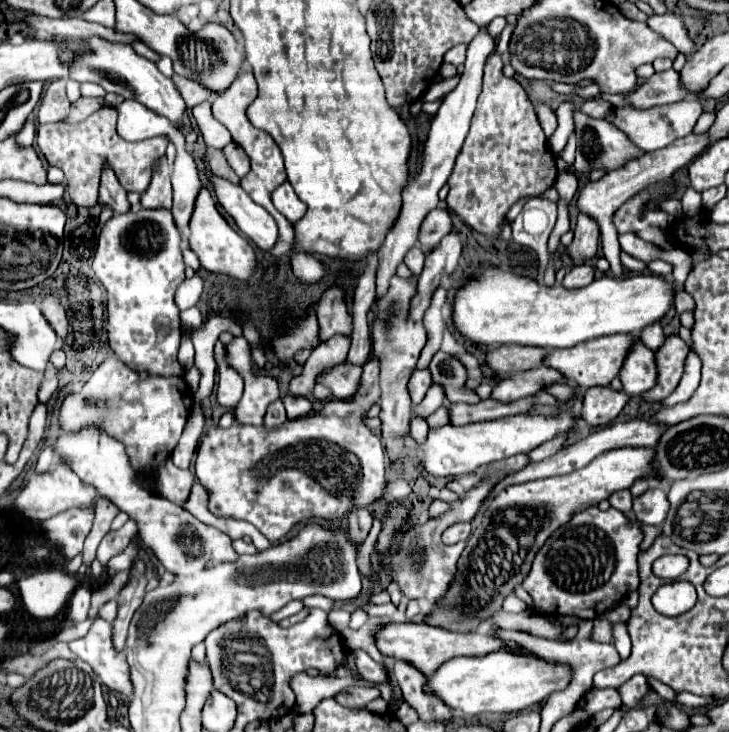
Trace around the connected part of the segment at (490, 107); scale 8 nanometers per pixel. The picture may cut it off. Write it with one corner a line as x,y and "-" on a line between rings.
492,52
484,66
484,86
472,116
470,132
448,178
448,210
458,214
474,230
496,236
514,202
544,194
558,176
554,152
542,132
534,106
524,88
502,74
504,54

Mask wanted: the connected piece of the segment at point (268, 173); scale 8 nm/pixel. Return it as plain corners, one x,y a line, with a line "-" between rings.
242,72
242,74
232,82
232,86
230,86
224,94
220,94
220,96
214,98
214,102
212,102
212,116
230,130
232,140
234,140
238,146
242,146
242,150
248,154
248,158
250,158
250,172
240,180
240,184
244,184
244,190
252,196
252,200
254,200
256,204
264,206
264,208
274,216
274,220
276,220
276,224
278,224
278,238
280,238
280,240
278,240
278,244
270,250
270,254
272,254
272,256
282,256
282,254
288,252
288,248
292,246
294,230
292,230
292,224
290,224
288,220
284,220
284,218
280,216
280,212
274,208
274,204
272,204
272,192
274,192
274,188
278,188
280,184
286,182
286,172
284,172
284,162
282,162
280,148
276,146
276,142
272,140
272,136
266,134
266,132
262,132
262,130
258,130
258,128
254,128
254,126
250,124
250,120
246,118
246,108
248,108
248,104
254,100
256,92
258,92
258,90
256,90
256,80
254,80
252,72

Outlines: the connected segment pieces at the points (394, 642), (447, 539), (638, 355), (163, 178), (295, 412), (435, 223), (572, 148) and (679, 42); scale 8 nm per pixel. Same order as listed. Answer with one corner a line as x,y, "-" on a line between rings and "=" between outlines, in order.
390,622
376,630
374,644
382,652
382,656
392,656
396,660
404,660
412,664
418,672
430,676
434,668
450,658
456,656
484,656
488,652
494,652
502,648
504,644
498,638
482,636
478,632
472,634
460,634
460,632
446,632
444,628
430,628
428,624
416,624
416,622
=
458,522
458,524
454,524
454,526
450,526
450,528
444,530
442,540
444,540
444,544
456,544
456,542
468,540
470,532
472,532
472,526
470,526
470,524
=
636,342
634,346
630,346
618,376
628,394
638,396
650,390
656,380
654,352
648,346
644,346
644,342
=
166,158
158,160
158,164
154,166
150,188
142,194
140,202
142,202
142,208
152,208
152,210
172,208
172,182
170,182
170,166
=
290,394
290,396
284,396
282,402
288,416
304,416
304,414
308,414
312,410
310,400
304,398
304,396
=
432,210
426,220
422,222
420,228
420,236
418,236
418,244
422,248
424,254
428,254
430,250
436,248
436,244
440,244
440,240
452,230
452,220
448,216
446,210
=
573,132
568,140
568,144
564,147
564,150
560,152
560,158
566,162
566,164
572,164
574,162
574,152
576,152
576,134
=
666,12
664,16
650,16
648,22
650,22
650,28
654,28
658,34
666,36
666,40
670,40
686,56
690,56
692,52
698,50
698,46
688,38
682,16
678,12
674,12
674,14

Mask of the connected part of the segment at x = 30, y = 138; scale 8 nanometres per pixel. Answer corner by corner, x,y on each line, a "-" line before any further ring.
26,124
24,130
18,132
18,136
16,136
16,144
22,148
28,148
28,146
32,146
32,142
34,142
34,124

